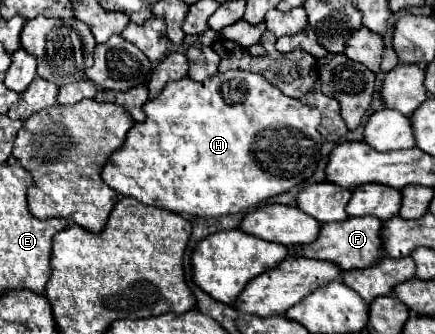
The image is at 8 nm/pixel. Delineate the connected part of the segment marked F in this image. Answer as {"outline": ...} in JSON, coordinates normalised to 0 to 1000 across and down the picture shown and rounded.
{"outline":[[[802,650],[784,668],[752,668],[738,680],[738,698],[729,722],[697,734],[678,746],[683,763],[715,769],[715,775],[747,775],[775,787],[784,805],[844,805],[848,793],[862,793],[871,781],[871,763],[880,757],[880,716],[876,716],[876,662],[867,650]]]}

